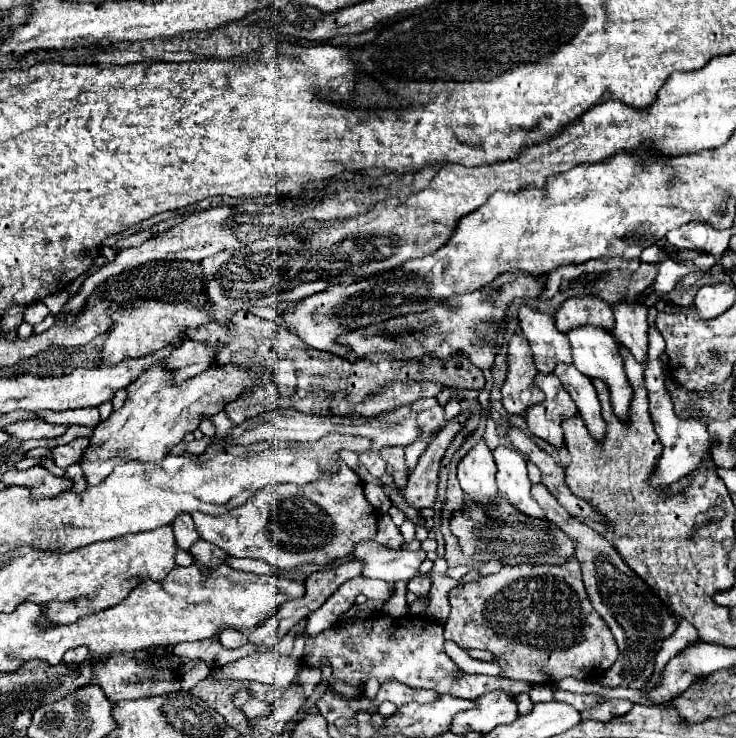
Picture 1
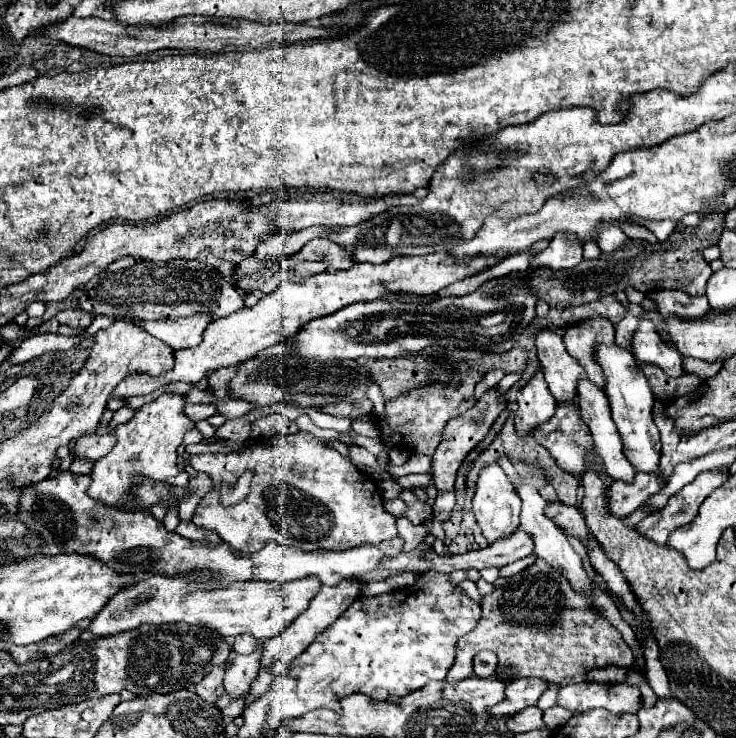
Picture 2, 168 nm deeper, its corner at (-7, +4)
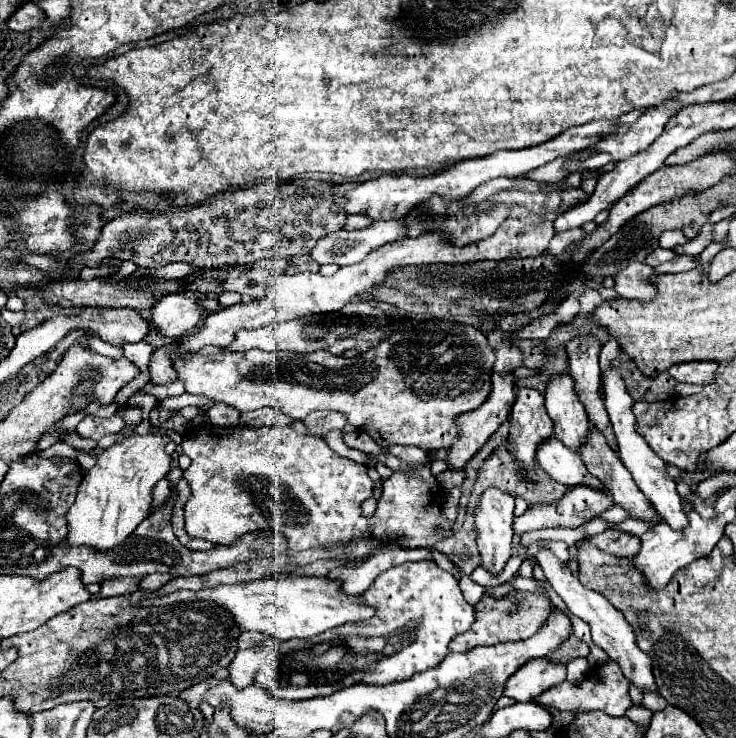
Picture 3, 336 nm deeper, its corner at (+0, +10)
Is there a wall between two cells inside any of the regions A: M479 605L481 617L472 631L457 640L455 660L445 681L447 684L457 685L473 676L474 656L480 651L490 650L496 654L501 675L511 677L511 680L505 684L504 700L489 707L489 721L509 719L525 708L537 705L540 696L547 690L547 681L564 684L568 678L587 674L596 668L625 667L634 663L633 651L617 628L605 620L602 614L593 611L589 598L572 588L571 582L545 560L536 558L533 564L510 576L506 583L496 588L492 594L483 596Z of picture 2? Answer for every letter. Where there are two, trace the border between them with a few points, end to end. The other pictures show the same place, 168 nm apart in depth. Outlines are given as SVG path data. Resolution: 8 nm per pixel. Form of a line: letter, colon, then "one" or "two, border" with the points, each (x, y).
A: two, border (511, 678), (531, 676), (546, 681)

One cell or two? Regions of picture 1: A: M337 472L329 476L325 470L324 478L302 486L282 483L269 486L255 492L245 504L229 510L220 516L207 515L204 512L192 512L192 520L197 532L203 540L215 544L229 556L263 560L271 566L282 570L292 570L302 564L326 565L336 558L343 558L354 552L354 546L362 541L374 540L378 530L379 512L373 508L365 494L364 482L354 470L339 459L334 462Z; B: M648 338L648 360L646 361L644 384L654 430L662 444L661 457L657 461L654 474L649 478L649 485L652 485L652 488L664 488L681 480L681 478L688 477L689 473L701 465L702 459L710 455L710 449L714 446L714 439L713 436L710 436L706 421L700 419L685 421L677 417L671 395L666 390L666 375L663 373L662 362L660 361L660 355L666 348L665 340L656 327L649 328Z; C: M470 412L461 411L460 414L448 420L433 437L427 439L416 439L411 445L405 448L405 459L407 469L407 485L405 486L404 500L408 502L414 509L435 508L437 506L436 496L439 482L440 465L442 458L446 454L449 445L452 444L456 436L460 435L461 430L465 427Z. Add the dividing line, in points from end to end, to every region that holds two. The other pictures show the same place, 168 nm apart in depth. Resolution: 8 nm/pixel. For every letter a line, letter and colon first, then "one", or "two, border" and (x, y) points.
A: one
B: one
C: two, border (432, 437), (419, 457), (408, 476)

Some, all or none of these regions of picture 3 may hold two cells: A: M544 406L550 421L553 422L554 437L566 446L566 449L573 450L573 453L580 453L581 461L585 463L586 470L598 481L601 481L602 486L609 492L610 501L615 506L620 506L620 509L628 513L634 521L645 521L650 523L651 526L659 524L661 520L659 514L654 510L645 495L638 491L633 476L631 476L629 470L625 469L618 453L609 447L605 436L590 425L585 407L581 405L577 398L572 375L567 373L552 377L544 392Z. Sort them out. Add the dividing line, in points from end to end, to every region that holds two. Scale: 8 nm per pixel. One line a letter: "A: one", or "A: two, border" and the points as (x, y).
A: two, border (590, 425), (588, 427), (587, 441), (579, 449), (580, 452)

